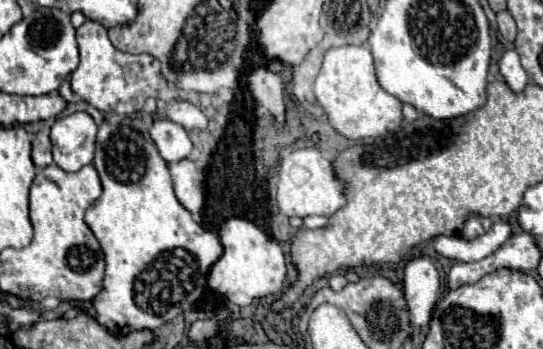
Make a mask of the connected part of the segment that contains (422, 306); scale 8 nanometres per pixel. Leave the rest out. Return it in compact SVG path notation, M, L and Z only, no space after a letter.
M414 258L404 268L404 298L412 328L426 328L438 300L440 278L430 258Z

